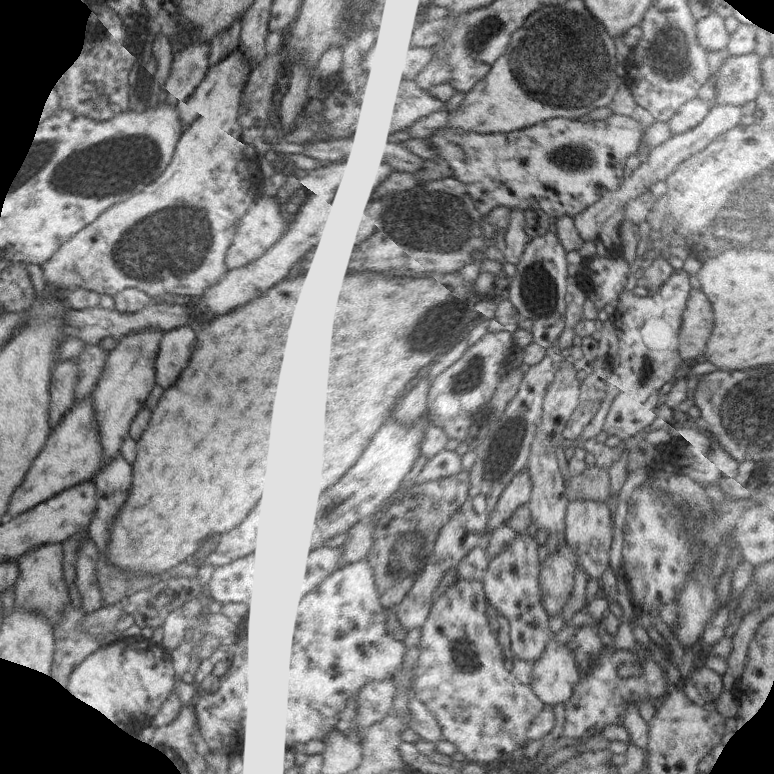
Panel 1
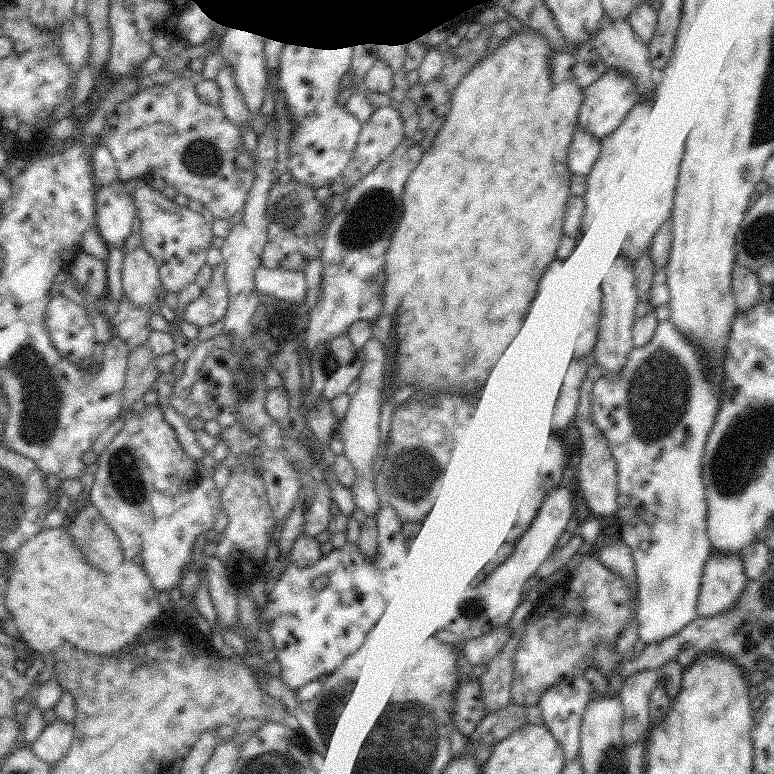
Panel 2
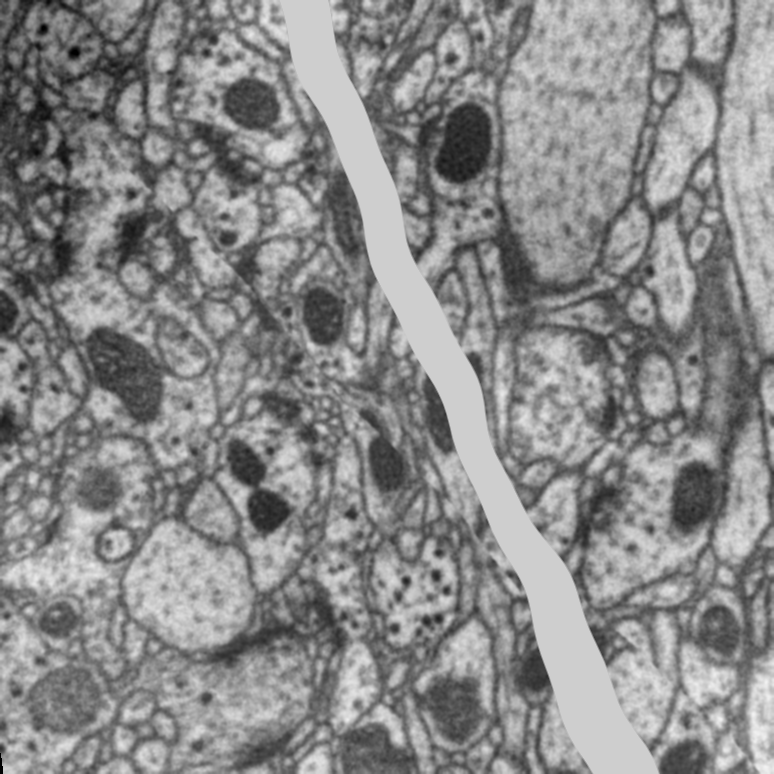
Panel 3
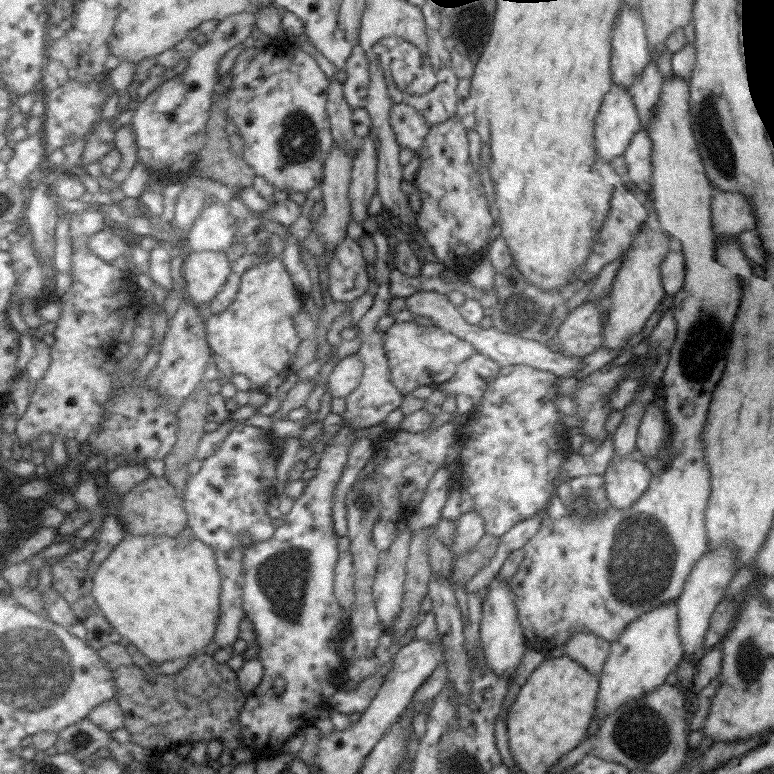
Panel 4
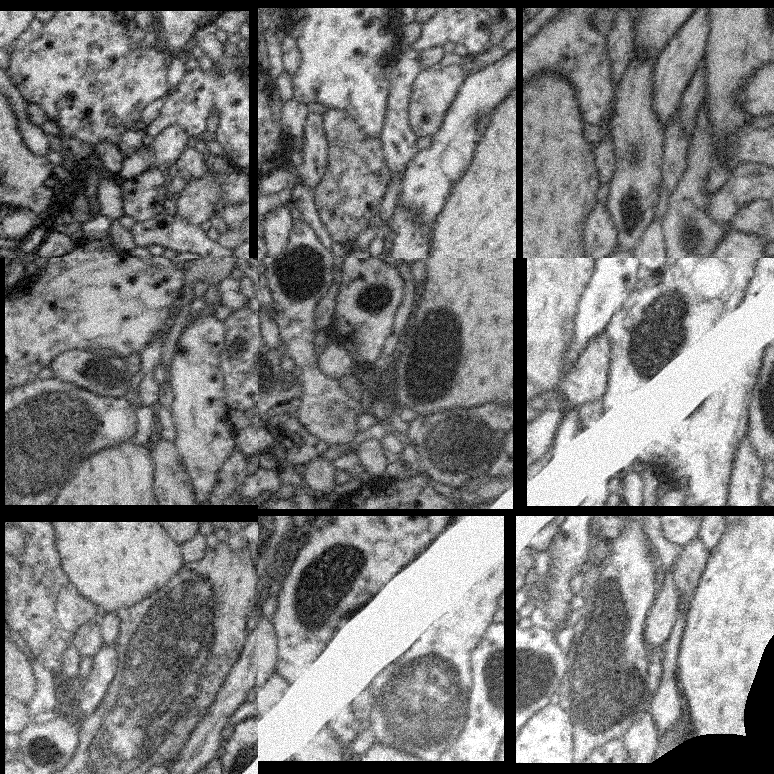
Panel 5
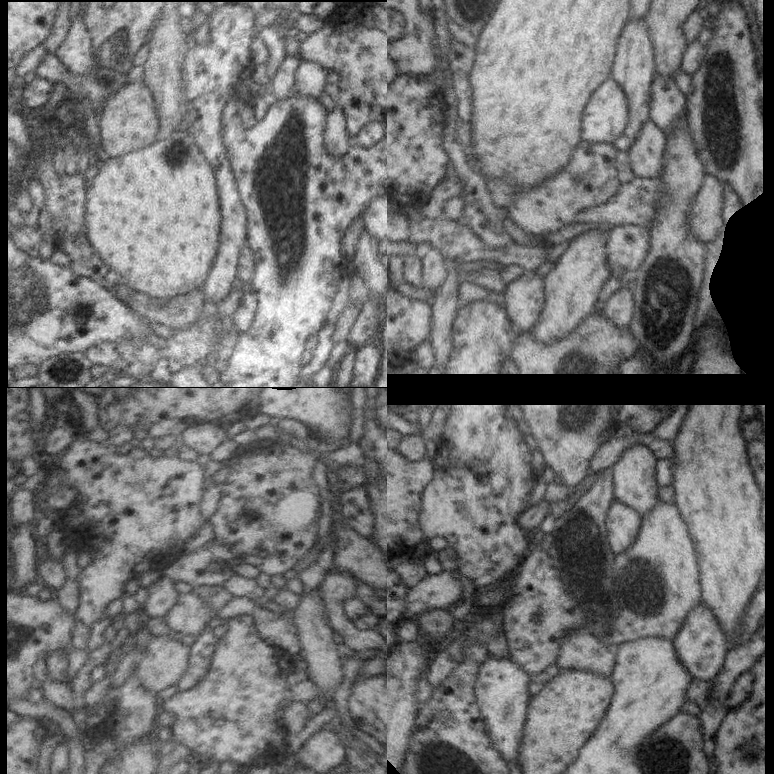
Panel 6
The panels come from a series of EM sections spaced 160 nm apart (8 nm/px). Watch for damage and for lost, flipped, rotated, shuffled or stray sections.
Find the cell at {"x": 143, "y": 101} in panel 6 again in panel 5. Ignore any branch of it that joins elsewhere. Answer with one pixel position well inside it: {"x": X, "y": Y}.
{"x": 173, "y": 485}

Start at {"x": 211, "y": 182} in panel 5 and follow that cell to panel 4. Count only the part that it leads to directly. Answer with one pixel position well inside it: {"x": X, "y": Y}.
{"x": 206, "y": 274}

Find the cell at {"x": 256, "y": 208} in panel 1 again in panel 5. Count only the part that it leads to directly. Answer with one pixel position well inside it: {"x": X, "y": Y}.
{"x": 589, "y": 381}

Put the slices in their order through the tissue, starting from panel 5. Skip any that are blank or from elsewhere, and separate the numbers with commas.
5, 1, 2, 3, 4, 6

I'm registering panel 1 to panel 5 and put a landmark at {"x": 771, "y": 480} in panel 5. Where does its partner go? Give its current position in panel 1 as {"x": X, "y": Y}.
{"x": 165, "y": 115}

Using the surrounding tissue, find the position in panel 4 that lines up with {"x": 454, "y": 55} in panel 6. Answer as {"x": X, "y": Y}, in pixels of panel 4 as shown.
{"x": 459, "y": 78}

